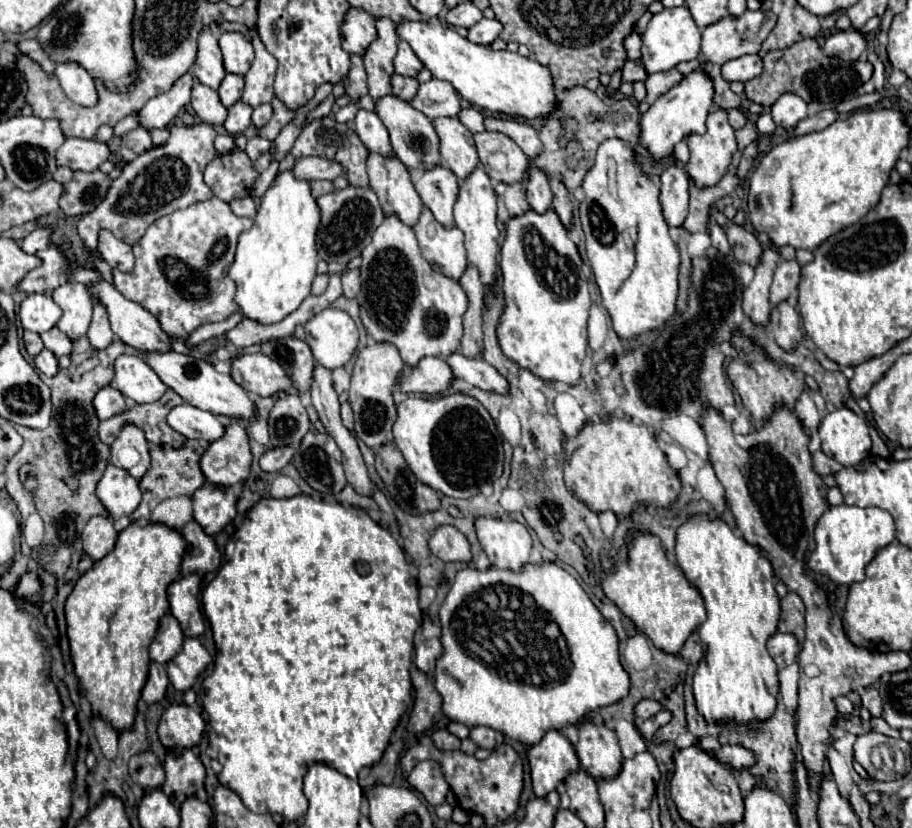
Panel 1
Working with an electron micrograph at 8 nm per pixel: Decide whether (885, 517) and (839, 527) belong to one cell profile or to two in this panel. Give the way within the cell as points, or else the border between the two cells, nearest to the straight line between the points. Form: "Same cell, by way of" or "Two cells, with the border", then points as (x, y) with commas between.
Same cell, by way of (862, 531), (842, 542)

